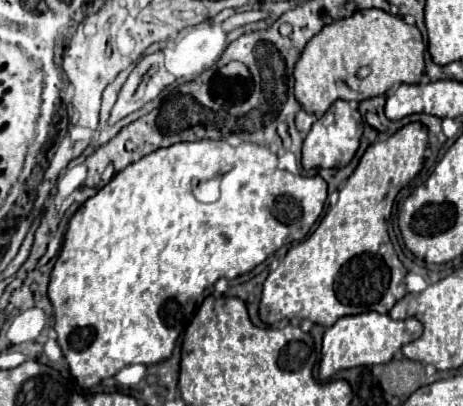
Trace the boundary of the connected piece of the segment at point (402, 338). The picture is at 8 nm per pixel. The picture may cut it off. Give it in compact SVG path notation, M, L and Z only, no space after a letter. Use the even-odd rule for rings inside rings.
M363 312L357 316L343 316L331 328L325 330L319 378L325 382L325 380L331 380L339 370L345 370L345 368L385 364L393 358L393 354L401 346L405 346L407 342L413 342L421 334L423 334L423 324L417 318L391 320L387 314L379 314L379 312Z

